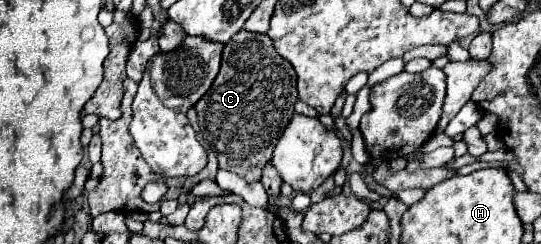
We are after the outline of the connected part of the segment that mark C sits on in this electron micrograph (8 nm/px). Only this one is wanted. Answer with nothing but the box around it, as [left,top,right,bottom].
[195,33,297,183]

